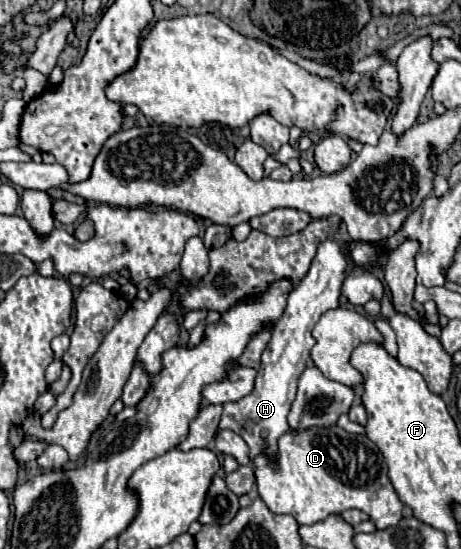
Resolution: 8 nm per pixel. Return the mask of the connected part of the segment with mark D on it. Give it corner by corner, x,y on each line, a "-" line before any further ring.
339,426
329,428
307,428
305,432
285,432
277,444
277,456
271,460
269,456
261,454
253,458
255,466
255,486
261,500
273,514
289,514
299,524
315,524
325,520
329,514
341,514
345,510
357,508
369,514
379,530
395,526
401,520
403,504
389,482
387,464
383,454
379,452
377,444
373,444
365,434
349,434

